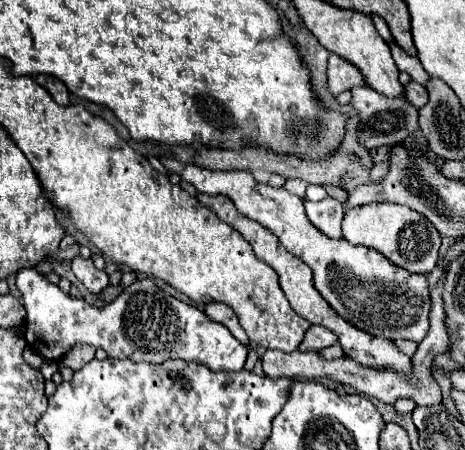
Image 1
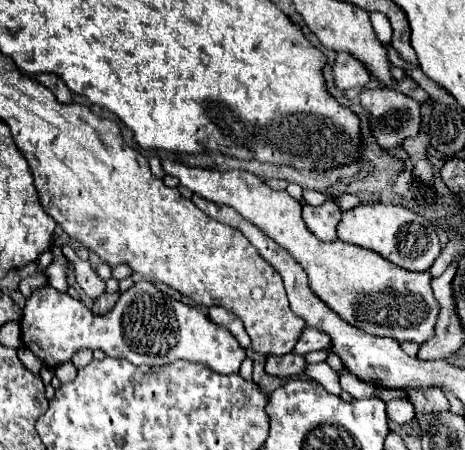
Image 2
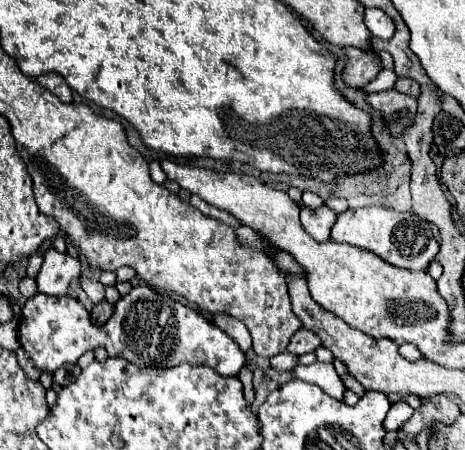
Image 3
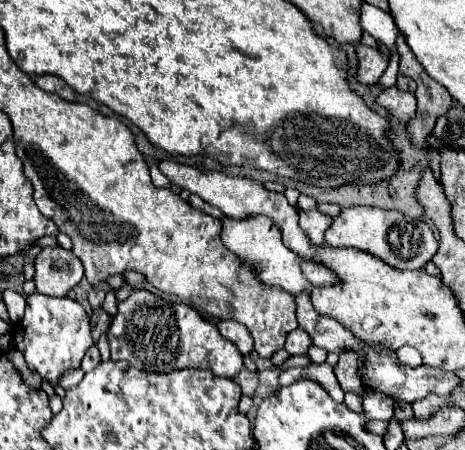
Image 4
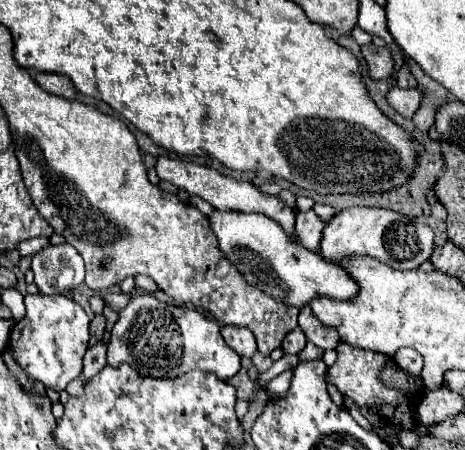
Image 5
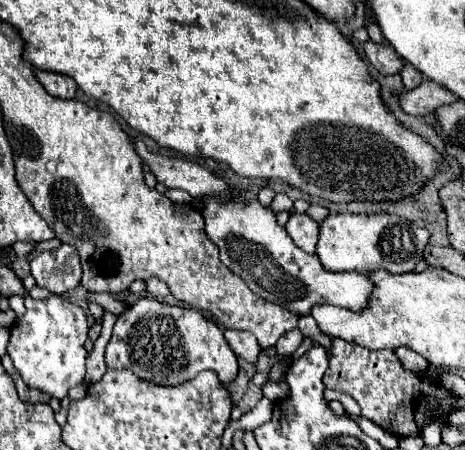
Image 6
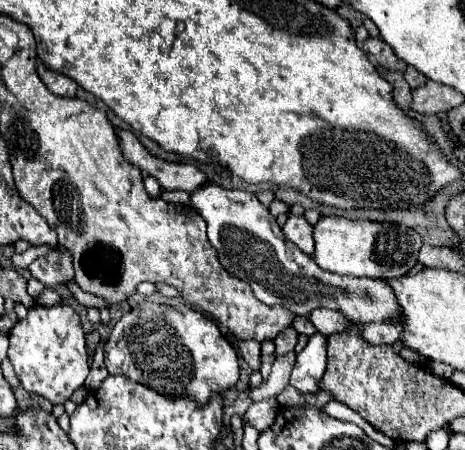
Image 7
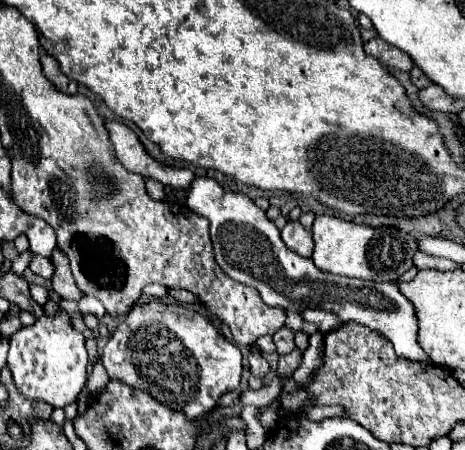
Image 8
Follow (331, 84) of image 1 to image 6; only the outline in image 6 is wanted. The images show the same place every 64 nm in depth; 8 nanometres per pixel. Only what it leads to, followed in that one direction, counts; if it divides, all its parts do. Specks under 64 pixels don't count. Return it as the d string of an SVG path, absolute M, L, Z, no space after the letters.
M368 40L368 42L364 44L364 52L366 52L370 64L372 64L380 74L384 74L384 76L388 76L388 74L398 74L400 68L404 66L402 60L396 56L396 52L394 52L394 50L390 48L390 44L386 44L386 42L376 44L376 42Z

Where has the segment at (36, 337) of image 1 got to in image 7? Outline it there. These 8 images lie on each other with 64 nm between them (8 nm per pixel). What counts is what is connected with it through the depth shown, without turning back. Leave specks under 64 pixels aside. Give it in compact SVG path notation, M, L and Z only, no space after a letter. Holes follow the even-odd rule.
M60 302L54 306L34 306L28 310L28 316L18 320L10 330L8 358L28 392L40 394L52 404L64 404L86 380L84 340L86 334L80 314L70 304ZM140 304L136 308L132 308L130 312L126 312L122 316L120 322L114 324L114 328L110 330L110 338L106 342L106 368L110 374L124 374L130 380L148 384L150 388L154 388L156 392L164 392L164 394L190 394L196 398L198 406L204 406L212 392L220 392L226 390L230 386L234 386L238 382L238 354L236 348L222 336L222 332L218 330L218 326L206 318L202 312L192 310L188 306L158 306L158 304L148 304L144 306L144 310L140 308Z

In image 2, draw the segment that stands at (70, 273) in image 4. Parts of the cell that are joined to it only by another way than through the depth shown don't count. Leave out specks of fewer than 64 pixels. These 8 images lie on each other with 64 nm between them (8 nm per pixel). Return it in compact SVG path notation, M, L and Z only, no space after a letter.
M54 246L52 248L56 260L52 262L52 266L48 268L48 278L50 278L50 286L54 286L56 290L60 292L66 292L68 290L68 282L66 282L66 266L68 266L68 260L64 258L60 246Z

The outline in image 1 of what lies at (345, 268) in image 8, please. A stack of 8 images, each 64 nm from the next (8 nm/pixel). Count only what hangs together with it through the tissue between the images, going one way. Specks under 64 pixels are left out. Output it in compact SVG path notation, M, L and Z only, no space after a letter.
M372 202L348 210L342 222L342 234L350 244L372 246L392 264L418 274L428 274L436 266L442 242L438 230L422 214L392 202Z

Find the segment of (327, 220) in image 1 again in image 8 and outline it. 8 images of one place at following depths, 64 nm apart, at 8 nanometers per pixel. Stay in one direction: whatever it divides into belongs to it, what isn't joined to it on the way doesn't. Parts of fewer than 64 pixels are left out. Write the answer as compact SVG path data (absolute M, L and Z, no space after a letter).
M288 220L288 224L284 226L284 242L300 256L306 256L306 258L312 256L312 250L314 250L312 232L310 228L304 228L298 220Z

